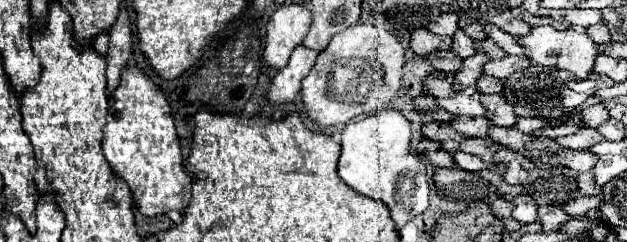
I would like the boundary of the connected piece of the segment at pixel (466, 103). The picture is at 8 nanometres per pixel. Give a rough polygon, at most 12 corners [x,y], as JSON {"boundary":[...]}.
{"boundary":[[475,87],[461,89],[439,107],[463,117],[483,117]]}

